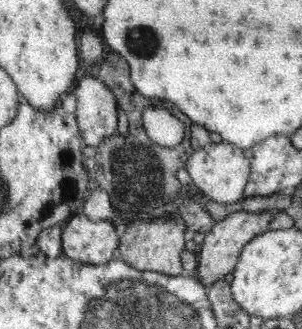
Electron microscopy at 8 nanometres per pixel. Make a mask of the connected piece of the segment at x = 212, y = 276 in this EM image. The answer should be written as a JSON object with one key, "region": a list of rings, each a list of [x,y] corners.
{"region":[[[277,209],[270,211],[263,211],[262,213],[251,213],[246,211],[235,211],[229,216],[225,217],[224,220],[217,221],[211,226],[211,230],[206,232],[204,241],[199,246],[197,254],[197,268],[193,274],[201,285],[209,288],[211,284],[217,282],[232,273],[235,270],[235,264],[239,260],[239,254],[245,244],[249,244],[255,236],[271,230],[271,220],[273,220],[273,212]]]}

